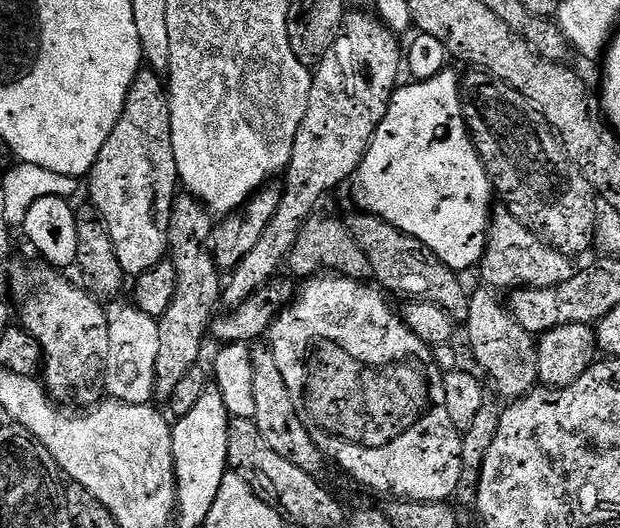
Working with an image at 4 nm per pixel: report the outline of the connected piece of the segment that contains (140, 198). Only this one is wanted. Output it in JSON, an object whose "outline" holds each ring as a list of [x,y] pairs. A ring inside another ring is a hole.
{"outline":[[[153,69],[139,70],[138,76],[134,78],[128,89],[128,97],[120,121],[116,129],[112,129],[108,141],[104,141],[104,149],[100,149],[100,157],[96,157],[88,182],[90,182],[89,202],[106,222],[106,228],[112,237],[112,245],[116,249],[116,257],[127,276],[143,275],[157,263],[163,262],[167,258],[170,245],[168,241],[170,211],[174,208],[180,180],[176,169],[176,157],[172,153],[170,96],[167,84],[159,72]]]}

